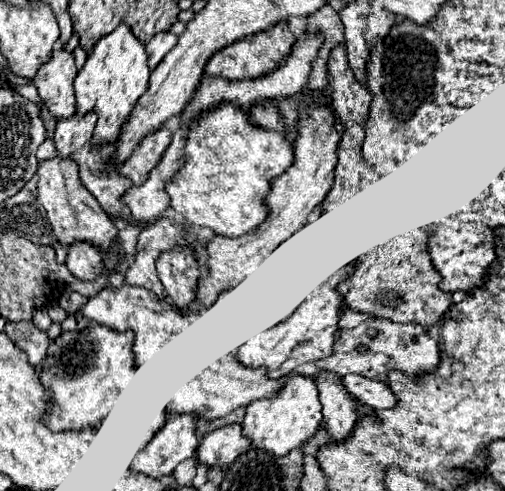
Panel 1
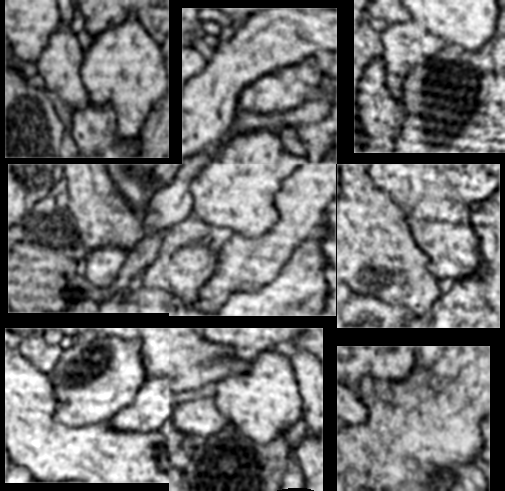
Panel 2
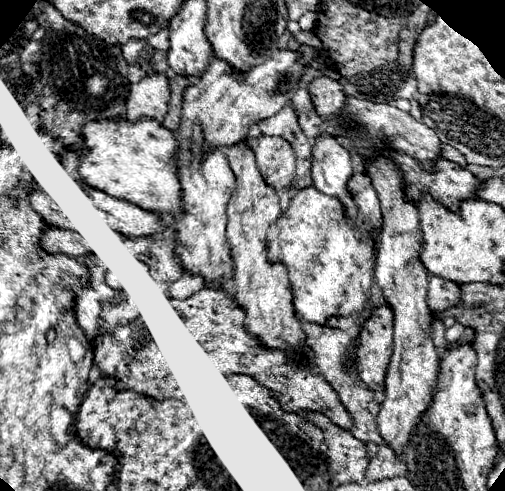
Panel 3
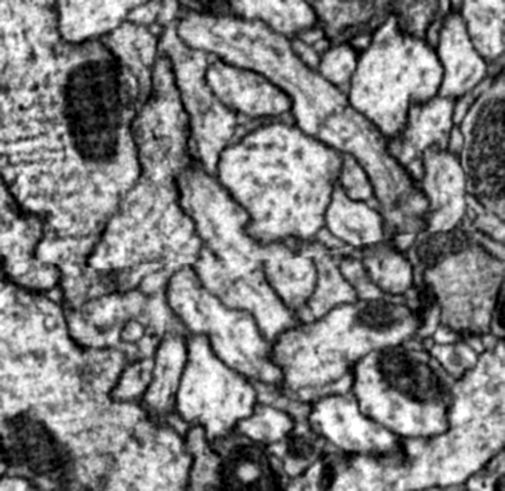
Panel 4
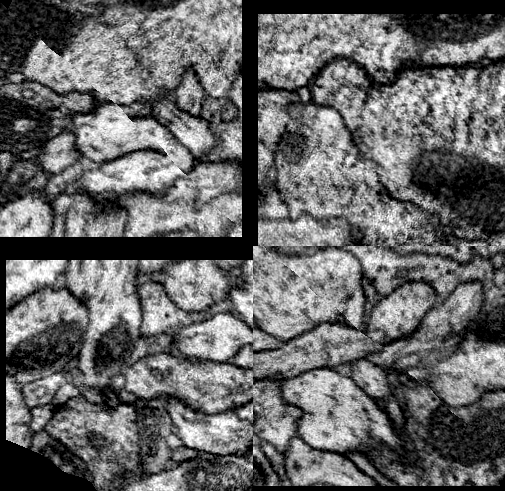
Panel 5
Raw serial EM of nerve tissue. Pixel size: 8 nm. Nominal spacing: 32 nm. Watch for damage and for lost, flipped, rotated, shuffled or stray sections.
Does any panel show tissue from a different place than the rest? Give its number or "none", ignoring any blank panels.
none

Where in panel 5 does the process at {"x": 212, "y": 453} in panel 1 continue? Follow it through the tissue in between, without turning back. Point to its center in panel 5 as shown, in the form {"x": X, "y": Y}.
{"x": 58, "y": 153}

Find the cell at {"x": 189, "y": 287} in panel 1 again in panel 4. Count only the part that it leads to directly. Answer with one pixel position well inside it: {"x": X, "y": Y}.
{"x": 292, "y": 273}

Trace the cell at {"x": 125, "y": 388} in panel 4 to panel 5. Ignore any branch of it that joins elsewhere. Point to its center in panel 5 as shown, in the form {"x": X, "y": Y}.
{"x": 189, "y": 94}

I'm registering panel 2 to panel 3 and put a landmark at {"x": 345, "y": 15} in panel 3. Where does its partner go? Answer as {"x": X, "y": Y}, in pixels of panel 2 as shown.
{"x": 21, "y": 303}

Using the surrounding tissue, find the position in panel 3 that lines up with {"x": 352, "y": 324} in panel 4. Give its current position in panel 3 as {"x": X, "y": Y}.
{"x": 269, "y": 93}

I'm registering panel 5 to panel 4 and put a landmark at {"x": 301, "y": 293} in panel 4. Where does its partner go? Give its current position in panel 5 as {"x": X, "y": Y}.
{"x": 168, "y": 282}

